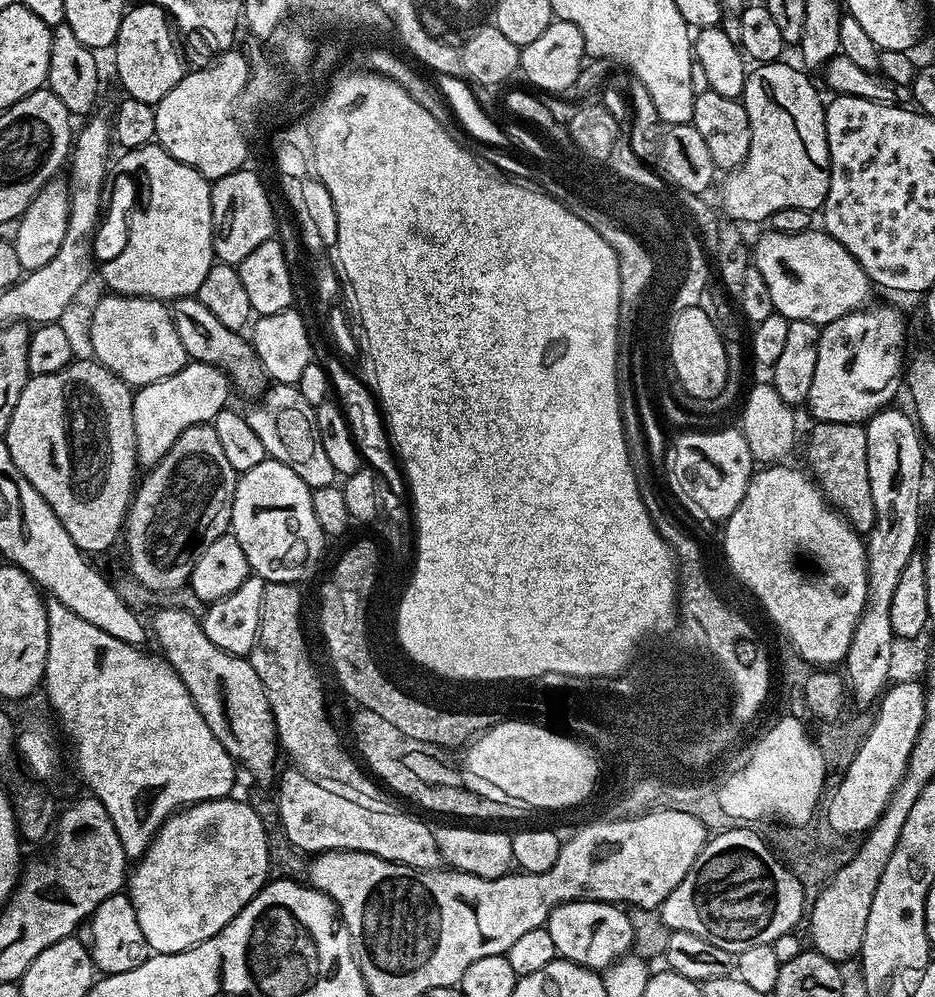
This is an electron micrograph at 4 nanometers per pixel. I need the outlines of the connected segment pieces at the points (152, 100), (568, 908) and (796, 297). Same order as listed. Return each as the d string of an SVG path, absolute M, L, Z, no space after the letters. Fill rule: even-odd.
M155 2L136 4L133 8L131 5L125 11L122 26L118 26L118 38L114 45L114 53L116 52L116 76L120 79L121 86L128 91L125 93L131 99L155 106L160 103L162 98L166 98L166 94L170 94L170 90L174 90L174 86L181 76L185 75L186 68L180 65L180 56L176 53L172 32L174 36L174 28L170 23L168 13L158 7Z
M571 900L559 904L548 915L546 927L557 957L583 968L605 970L632 952L631 918L619 904L608 904L604 900Z
M768 230L754 244L754 267L770 286L772 307L789 322L805 320L823 326L863 309L874 285L860 263L823 230L782 233Z

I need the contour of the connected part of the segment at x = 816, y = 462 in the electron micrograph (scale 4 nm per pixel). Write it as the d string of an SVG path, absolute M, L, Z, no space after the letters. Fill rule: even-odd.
M825 420L811 425L812 433L808 436L808 460L812 463L810 472L818 481L825 497L842 513L845 520L861 534L871 532L876 524L874 498L870 494L870 474L866 470L866 427L863 423L847 424L846 422L826 422Z

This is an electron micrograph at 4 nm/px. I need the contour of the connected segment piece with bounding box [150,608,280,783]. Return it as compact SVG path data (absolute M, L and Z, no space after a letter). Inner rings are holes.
M178 608L157 609L150 626L158 638L163 650L161 652L165 660L181 678L187 692L194 699L194 704L199 710L200 717L208 725L211 733L222 743L227 753L232 756L233 761L239 765L243 764L258 782L271 783L278 772L276 758L280 755L276 726L273 722L273 714L269 706L269 698L262 686L261 678L252 666L251 659L242 656L231 655L222 650L208 638L204 632L201 621L194 618L186 611Z

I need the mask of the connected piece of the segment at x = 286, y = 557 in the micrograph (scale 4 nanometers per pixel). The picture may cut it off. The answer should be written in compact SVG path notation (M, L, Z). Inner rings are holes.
M271 458L237 479L230 532L242 546L249 569L270 584L296 584L304 567L319 558L326 543L318 518L314 518L312 489L290 466Z

